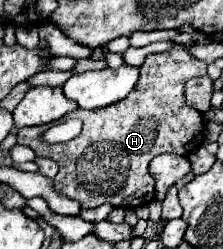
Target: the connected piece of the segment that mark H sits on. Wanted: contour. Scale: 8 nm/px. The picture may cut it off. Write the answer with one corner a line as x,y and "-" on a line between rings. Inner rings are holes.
184,46
150,54
140,68
138,84
124,100
106,108
78,108
68,114
84,122
80,136
64,144
46,144
42,140
46,126
32,126
18,130
18,144
30,146
36,156
56,160
60,166
56,190
78,200
82,208
96,208
108,200
118,208
138,208
154,198
154,180
148,172
152,158
166,152
190,154
204,142
202,114
184,100
184,84
204,74
206,62
194,58

